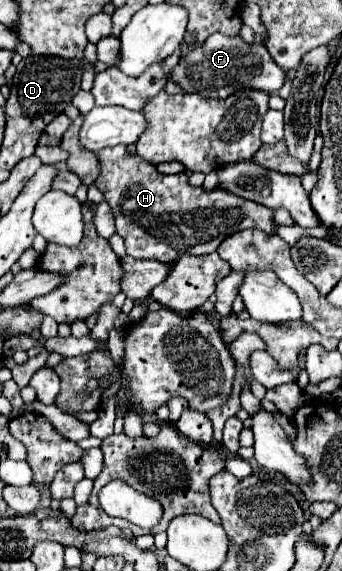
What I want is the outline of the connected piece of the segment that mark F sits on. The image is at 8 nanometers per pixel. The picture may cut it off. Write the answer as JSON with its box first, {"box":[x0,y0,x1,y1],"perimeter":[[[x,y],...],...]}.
{"box":[168,33,284,99],"perimeter":[[[214,33],[206,39],[206,43],[202,47],[194,49],[186,59],[182,59],[174,67],[174,71],[170,73],[168,79],[180,83],[186,93],[198,93],[202,97],[224,99],[244,87],[274,93],[284,83],[284,71],[274,63],[274,59],[270,57],[270,53],[266,51],[264,45],[244,43],[240,39],[240,35],[226,37],[226,35]]]}

